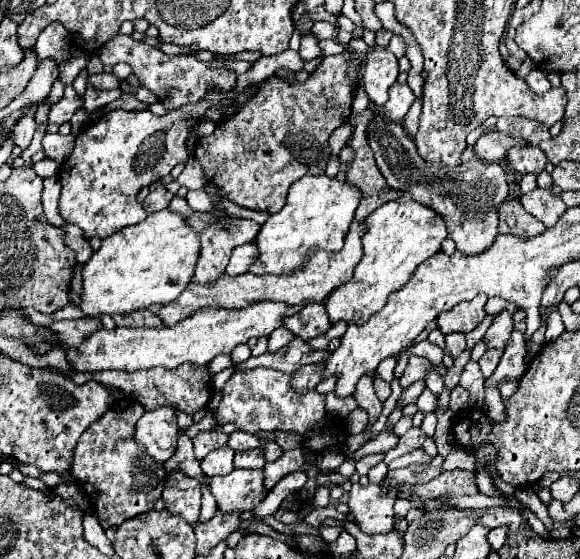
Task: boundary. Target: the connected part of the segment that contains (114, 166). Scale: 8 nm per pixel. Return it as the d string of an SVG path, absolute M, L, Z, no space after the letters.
M209 90L209 94L199 104L189 104L179 110L171 110L169 114L155 116L149 110L143 112L125 112L125 110L113 110L107 116L103 116L97 124L91 124L85 132L81 132L75 140L75 150L67 158L67 162L59 168L59 182L61 182L61 198L59 198L59 212L65 222L75 224L83 230L85 240L97 236L107 238L115 232L119 232L125 226L139 224L145 220L147 212L137 200L137 194L141 188L157 182L159 178L167 176L179 162L189 160L187 150L187 138L189 132L195 128L195 124L203 122L205 110L219 104L225 98L225 94L217 90Z

